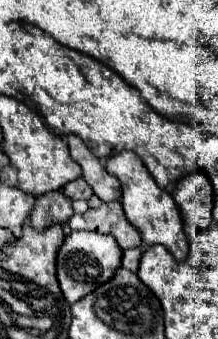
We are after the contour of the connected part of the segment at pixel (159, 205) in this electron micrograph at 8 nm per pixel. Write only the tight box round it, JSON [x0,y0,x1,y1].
[106,150,188,260]

